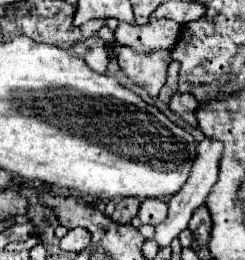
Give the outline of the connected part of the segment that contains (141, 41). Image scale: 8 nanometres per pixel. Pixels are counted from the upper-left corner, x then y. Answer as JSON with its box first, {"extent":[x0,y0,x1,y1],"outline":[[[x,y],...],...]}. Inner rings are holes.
{"extent":[114,18,180,52],"outline":[[[168,18],[152,20],[146,24],[120,22],[114,36],[118,44],[132,46],[138,52],[152,52],[158,48],[174,48],[180,34],[180,26]]]}

